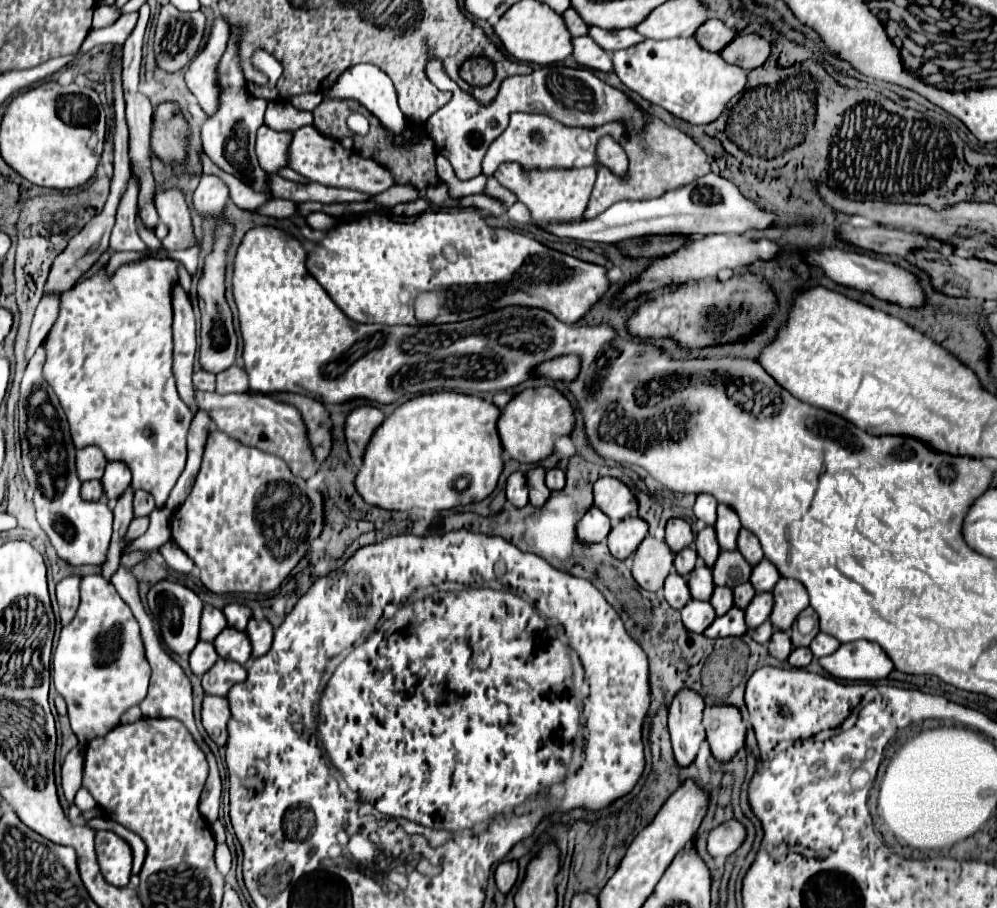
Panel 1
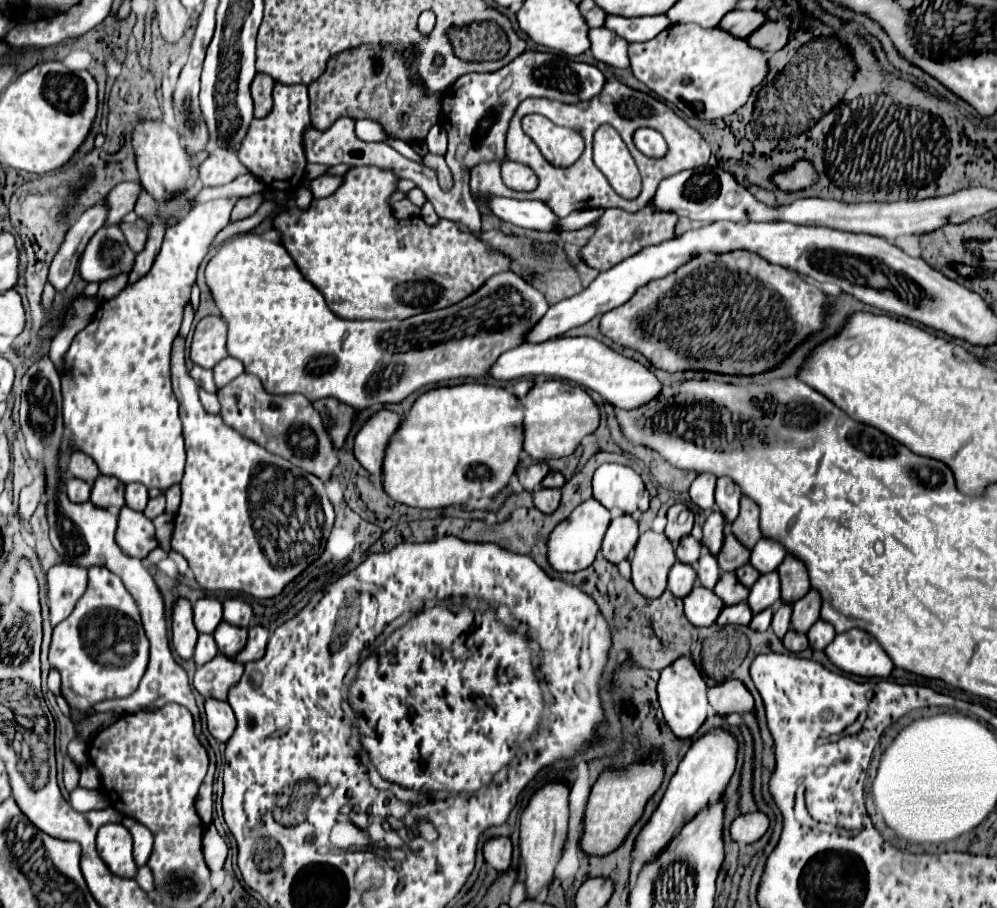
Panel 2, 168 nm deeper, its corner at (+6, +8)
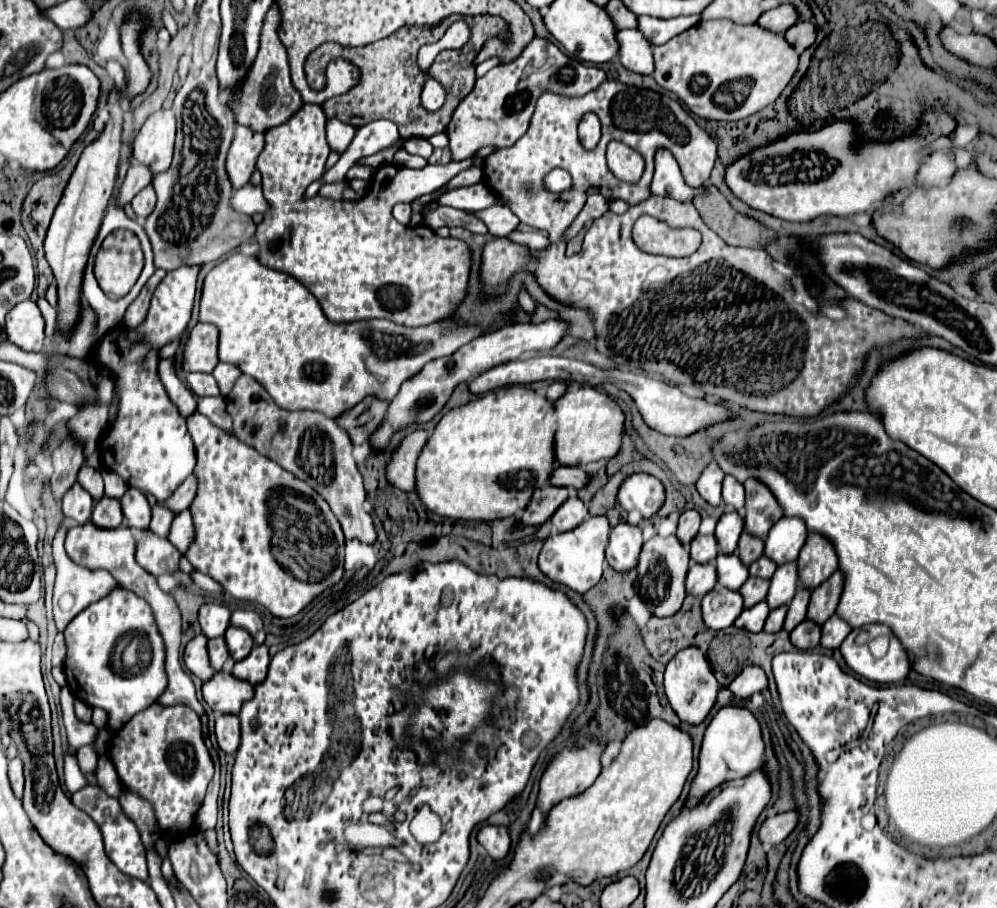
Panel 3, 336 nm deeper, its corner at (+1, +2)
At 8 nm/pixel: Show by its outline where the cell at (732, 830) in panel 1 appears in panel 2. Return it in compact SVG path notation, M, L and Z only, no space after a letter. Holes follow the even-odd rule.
M762 812L740 814L730 824L730 836L738 844L752 844L756 842L768 828L768 818Z

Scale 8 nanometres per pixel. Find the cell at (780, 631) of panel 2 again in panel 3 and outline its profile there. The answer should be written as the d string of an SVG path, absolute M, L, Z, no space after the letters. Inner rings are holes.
M799 588L789 604L789 612L787 612L787 618L785 618L785 626L783 630L791 632L799 622L805 620L807 616L807 604L809 604L809 598L811 598L811 590L809 588Z

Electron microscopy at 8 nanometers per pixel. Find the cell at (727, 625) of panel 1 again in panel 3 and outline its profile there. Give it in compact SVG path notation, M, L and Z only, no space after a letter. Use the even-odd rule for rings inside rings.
M763 600L763 602L759 602L757 606L745 608L745 610L741 612L741 616L737 618L735 626L737 626L737 628L745 628L745 630L749 630L749 632L761 632L767 616L769 616L769 606L767 606L767 602Z

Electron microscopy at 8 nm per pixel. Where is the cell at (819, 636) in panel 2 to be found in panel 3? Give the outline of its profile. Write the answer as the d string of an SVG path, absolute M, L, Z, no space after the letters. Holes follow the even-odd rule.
M833 614L825 624L823 624L823 636L821 636L821 646L825 648L839 648L841 642L847 638L847 634L851 632L849 624L839 618L837 614Z

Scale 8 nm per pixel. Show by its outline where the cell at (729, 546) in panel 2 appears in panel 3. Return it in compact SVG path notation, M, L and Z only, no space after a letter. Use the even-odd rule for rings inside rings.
M743 530L741 534L741 540L739 540L739 554L741 554L741 560L749 566L751 562L755 562L765 550L765 540L757 538L757 536L751 536L747 530Z

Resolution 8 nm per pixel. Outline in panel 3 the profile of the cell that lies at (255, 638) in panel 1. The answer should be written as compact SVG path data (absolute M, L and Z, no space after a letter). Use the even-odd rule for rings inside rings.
M263 644L263 646L255 646L245 660L235 662L231 674L233 674L235 678L241 678L241 680L251 682L253 686L257 686L257 684L261 684L261 682L265 680L265 676L267 676L269 660L271 660L271 658L269 658L267 646L265 646L265 644Z

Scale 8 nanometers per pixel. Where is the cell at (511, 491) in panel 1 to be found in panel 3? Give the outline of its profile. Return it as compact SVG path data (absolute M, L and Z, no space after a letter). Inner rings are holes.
M559 466L553 472L551 484L555 486L575 486L575 488L583 488L589 482L591 474L579 466Z

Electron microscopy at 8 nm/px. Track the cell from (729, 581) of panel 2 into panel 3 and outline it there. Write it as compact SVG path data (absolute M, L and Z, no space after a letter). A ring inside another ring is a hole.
M749 578L745 582L745 586L741 586L741 594L745 598L745 608L765 600L767 592L769 592L769 580L765 580L765 578Z

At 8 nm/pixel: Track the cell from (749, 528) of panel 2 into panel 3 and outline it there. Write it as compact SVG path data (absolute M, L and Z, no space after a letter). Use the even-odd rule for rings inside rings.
M749 478L749 482L743 482L745 486L745 528L749 534L765 538L773 522L777 522L783 516L783 508L773 496L773 492L757 478Z

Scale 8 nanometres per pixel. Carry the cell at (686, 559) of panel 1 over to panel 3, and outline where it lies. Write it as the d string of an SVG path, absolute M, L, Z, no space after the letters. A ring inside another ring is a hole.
M697 534L691 542L691 558L699 564L707 564L707 562L715 560L717 552L719 552L719 546L717 546L717 540L713 534L709 534L709 536Z

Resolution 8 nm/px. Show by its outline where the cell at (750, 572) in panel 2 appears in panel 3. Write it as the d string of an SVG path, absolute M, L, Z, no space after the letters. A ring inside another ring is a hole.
M761 556L757 562L753 562L749 566L751 576L759 576L759 578L771 578L775 570L777 570L777 564L771 558L767 558L767 556Z

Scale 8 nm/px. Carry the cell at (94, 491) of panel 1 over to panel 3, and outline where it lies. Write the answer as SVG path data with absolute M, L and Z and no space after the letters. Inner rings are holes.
M73 484L73 488L63 496L65 518L69 518L73 524L85 524L89 522L91 512L93 512L93 498L79 484Z

